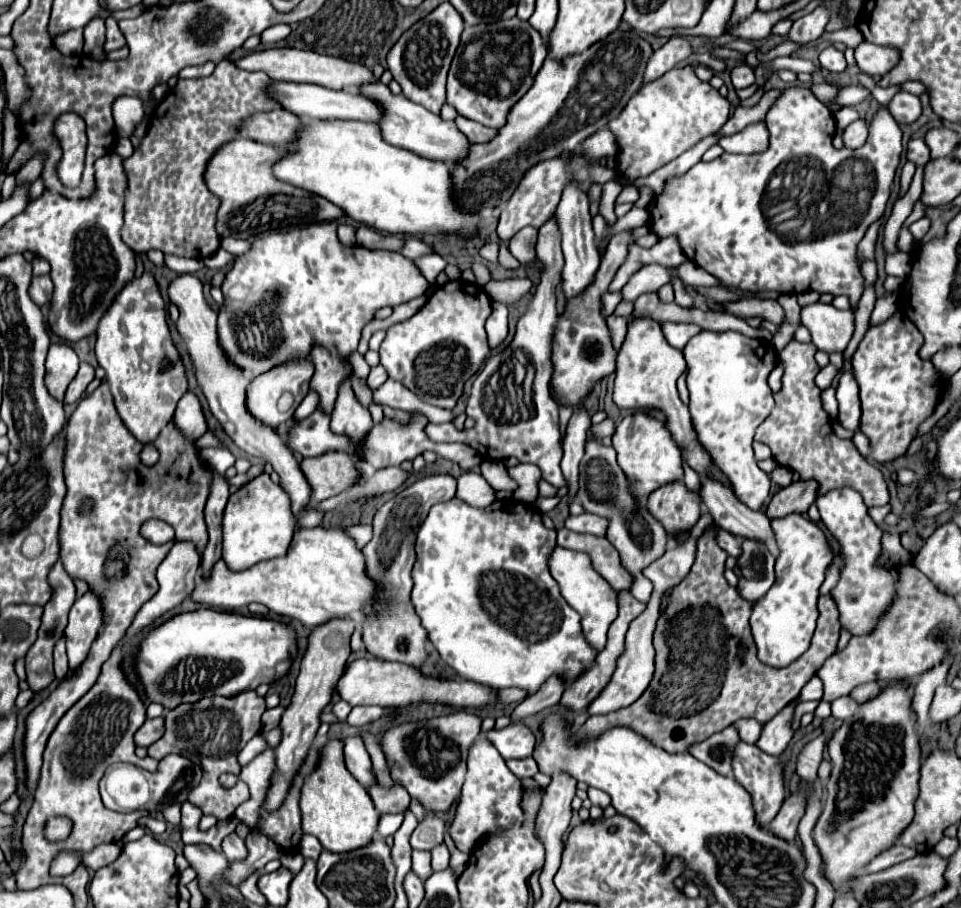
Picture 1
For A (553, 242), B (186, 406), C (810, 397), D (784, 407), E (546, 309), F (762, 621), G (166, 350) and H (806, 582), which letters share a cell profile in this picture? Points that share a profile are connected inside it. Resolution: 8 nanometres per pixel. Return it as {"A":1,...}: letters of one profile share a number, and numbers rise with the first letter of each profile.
{"A":1,"B":2,"C":3,"D":3,"E":1,"F":4,"G":5,"H":4}

